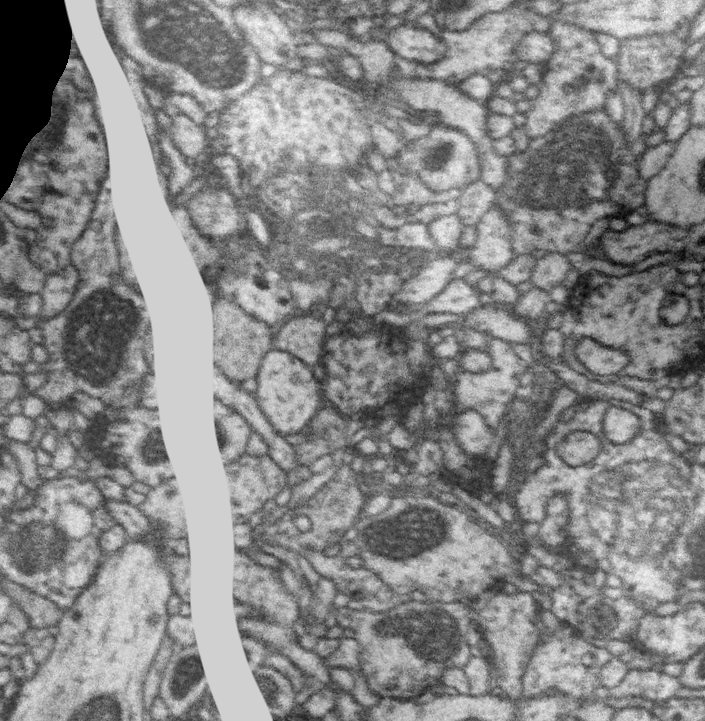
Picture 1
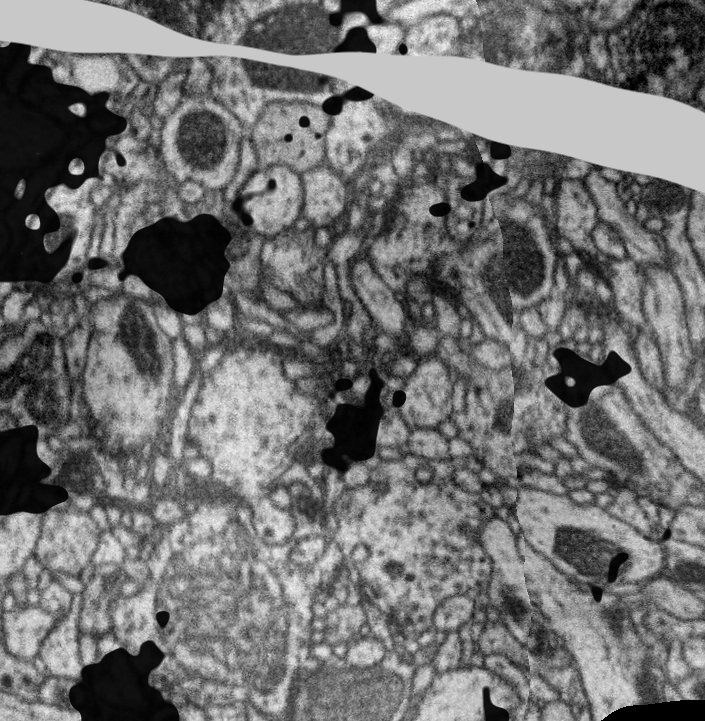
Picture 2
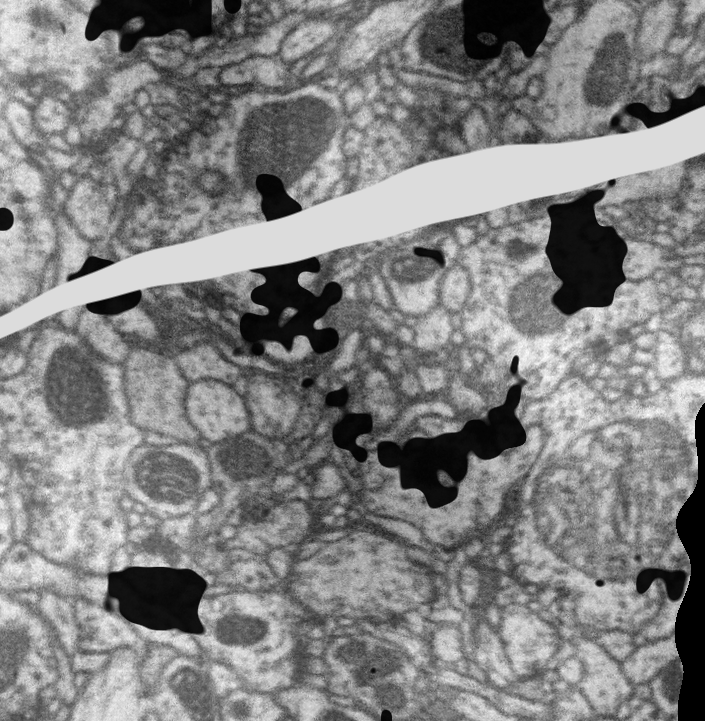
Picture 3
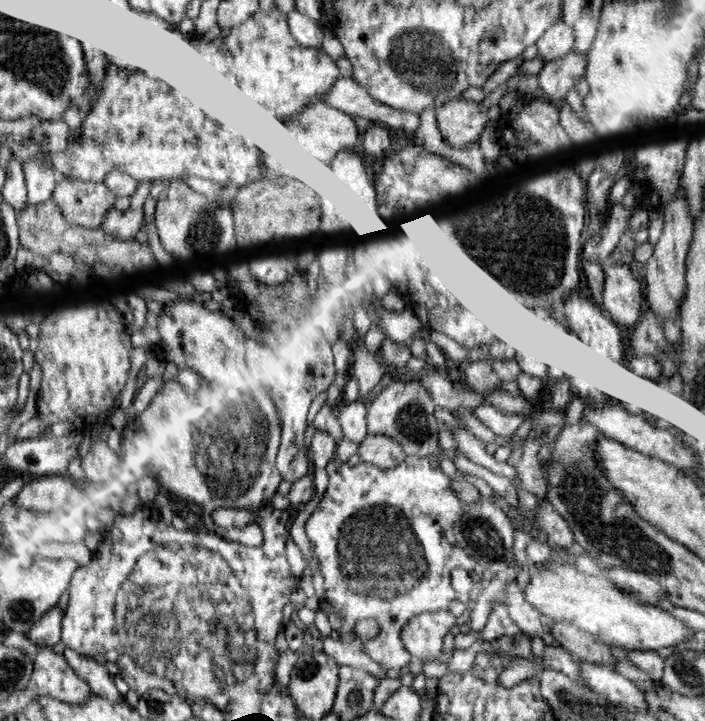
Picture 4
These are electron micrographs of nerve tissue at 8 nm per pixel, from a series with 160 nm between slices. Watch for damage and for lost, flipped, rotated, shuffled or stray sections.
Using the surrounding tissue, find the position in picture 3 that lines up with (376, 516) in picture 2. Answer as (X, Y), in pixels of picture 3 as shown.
(524, 335)

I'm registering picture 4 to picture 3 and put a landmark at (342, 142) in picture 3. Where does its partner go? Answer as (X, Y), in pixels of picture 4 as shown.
(494, 347)

